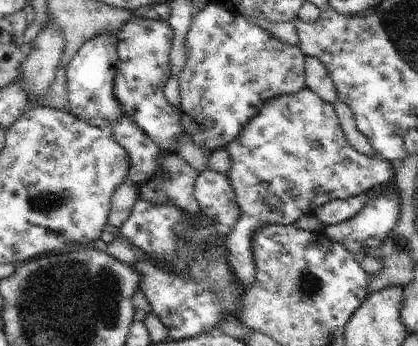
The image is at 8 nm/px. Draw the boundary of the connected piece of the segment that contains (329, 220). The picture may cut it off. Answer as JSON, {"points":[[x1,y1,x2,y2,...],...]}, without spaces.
{"points":[[370,190,345,199,330,200,324,206,320,206,315,214,324,226,340,224,342,221,356,216,364,208,364,204,368,202,368,194,370,194]]}

